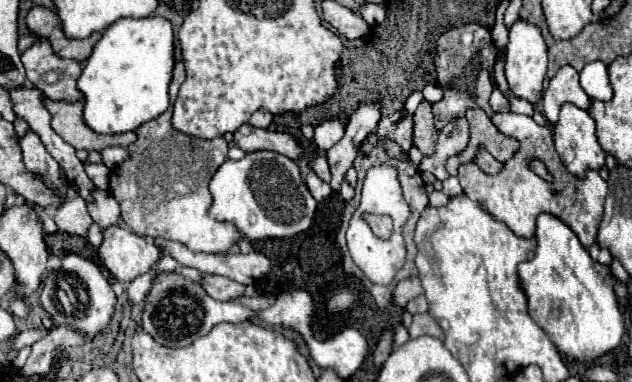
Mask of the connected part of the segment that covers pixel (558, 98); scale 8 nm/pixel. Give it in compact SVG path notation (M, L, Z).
M563 66L555 78L551 78L549 88L543 94L543 114L551 126L557 124L559 110L563 104L575 104L579 108L589 108L591 100L579 86L579 74L573 66Z

